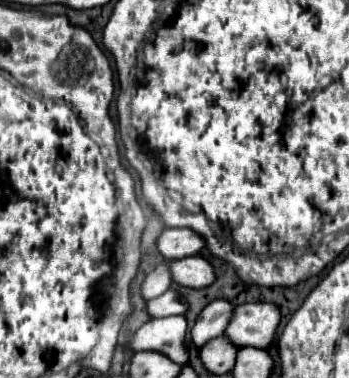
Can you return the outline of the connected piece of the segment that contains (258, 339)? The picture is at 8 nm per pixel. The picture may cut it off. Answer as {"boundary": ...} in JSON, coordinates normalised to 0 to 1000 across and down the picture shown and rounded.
{"boundary":[[[702,802],[673,812],[673,833],[645,886],[696,918],[765,923],[794,892],[805,817],[788,802]]]}

